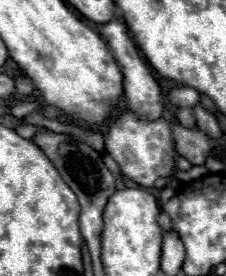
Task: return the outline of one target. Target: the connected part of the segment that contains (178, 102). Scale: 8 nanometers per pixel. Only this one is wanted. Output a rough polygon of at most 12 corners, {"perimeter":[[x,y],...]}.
{"perimeter":[[180,86],[170,90],[170,100],[180,108],[194,108],[200,94]]}

